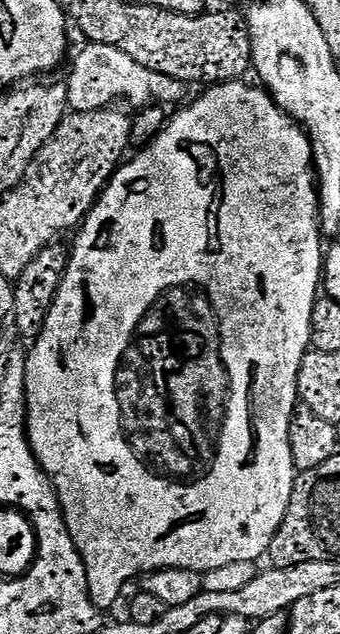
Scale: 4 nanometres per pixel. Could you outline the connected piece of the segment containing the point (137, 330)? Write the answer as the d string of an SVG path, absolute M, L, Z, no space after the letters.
M244 80L224 81L221 85L211 85L204 90L205 93L198 101L190 100L184 107L178 108L169 126L142 151L138 157L130 156L109 179L109 184L101 190L96 204L83 218L80 226L81 234L77 242L71 245L69 265L65 269L65 276L61 278L61 286L57 298L53 300L51 311L45 320L45 329L32 342L33 350L28 350L25 362L25 424L29 446L37 456L41 470L53 482L53 489L61 504L61 513L65 516L67 531L83 559L83 567L87 571L87 587L94 605L102 611L108 611L121 597L128 581L137 576L157 572L158 569L190 569L199 574L215 571L215 567L227 567L227 563L243 563L256 561L263 552L269 551L269 544L276 533L282 532L283 515L287 511L287 503L293 498L293 478L295 470L291 459L291 443L289 442L289 428L293 414L299 408L297 395L297 376L299 367L303 363L305 354L311 349L311 311L319 300L319 286L323 281L323 234L319 228L319 221L305 209L317 209L317 183L314 177L313 144L309 141L304 129L292 120L282 109L273 102L264 88L256 84L245 85Z

